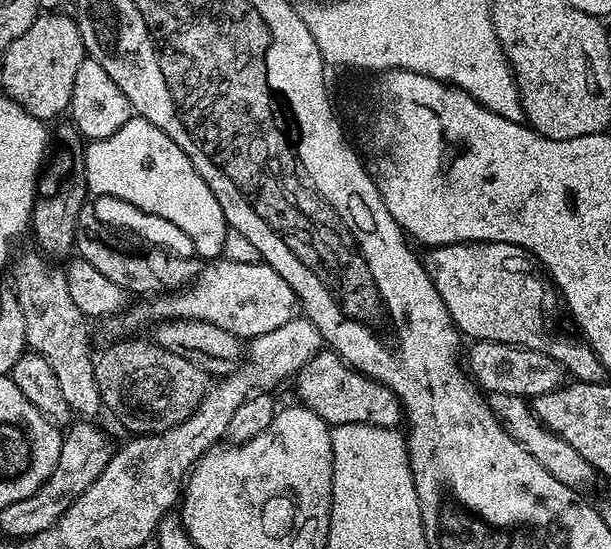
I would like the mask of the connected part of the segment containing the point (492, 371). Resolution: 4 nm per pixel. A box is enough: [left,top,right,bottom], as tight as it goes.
[465,342,565,398]

